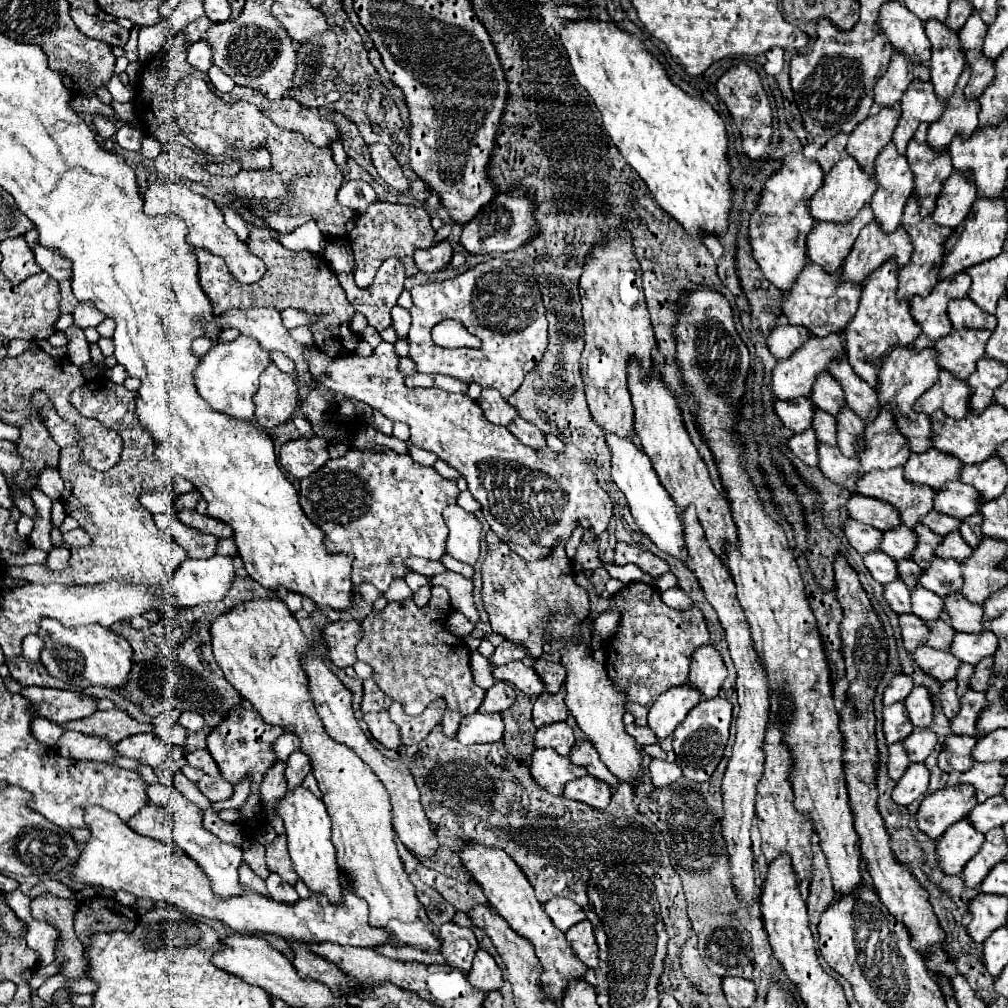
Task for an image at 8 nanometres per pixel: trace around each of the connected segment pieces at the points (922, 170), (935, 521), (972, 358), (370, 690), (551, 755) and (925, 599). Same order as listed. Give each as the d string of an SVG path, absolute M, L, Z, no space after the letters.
M920 124L918 132L914 134L914 138L906 148L906 160L914 174L912 196L916 196L920 204L920 216L928 216L930 212L934 212L934 204L942 188L942 180L946 180L952 174L948 150L930 152L930 146L926 144L926 130L928 124Z
M930 510L930 512L922 518L922 524L926 524L934 534L944 536L946 532L958 530L960 520L954 520L954 516L946 516L946 514L940 514L940 512Z
M950 332L938 344L934 350L938 352L938 366L942 370L948 370L954 378L966 380L970 372L974 372L976 362L984 356L984 344L988 342L988 336L992 332Z
M372 678L368 680L362 680L362 686L364 686L364 696L362 696L362 704L360 704L360 710L366 714L366 712L380 712L380 710L386 710L392 700L388 696L382 696L382 690L378 690L378 686L374 684Z
M538 748L534 752L532 764L530 764L532 778L550 794L560 796L564 792L566 782L586 776L586 768L576 766L570 762L570 758L560 756L552 748Z
M914 586L910 590L912 596L912 614L916 614L920 620L930 624L938 612L942 612L942 598L934 592L926 592L922 586Z

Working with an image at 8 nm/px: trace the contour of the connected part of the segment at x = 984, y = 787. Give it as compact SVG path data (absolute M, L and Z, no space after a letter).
M974 762L970 770L962 772L958 784L970 784L976 790L978 804L982 804L986 798L1000 794L1002 784L1006 782L1000 776L1000 768L1002 768L1000 762L998 764L994 764L994 762Z

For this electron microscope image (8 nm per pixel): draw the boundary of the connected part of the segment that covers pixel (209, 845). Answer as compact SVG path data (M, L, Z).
M182 796L176 798L176 808L172 812L172 828L174 828L174 842L202 868L202 872L210 880L212 892L218 898L226 900L232 896L242 896L242 886L238 884L238 866L244 862L242 850L236 846L230 846L230 844L224 844L214 834L204 830L202 814L200 814L200 808L196 804L188 802Z

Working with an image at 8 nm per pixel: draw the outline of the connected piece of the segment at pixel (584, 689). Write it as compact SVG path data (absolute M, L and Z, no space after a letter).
M574 642L564 644L560 648L560 664L566 668L566 706L576 718L578 726L584 730L584 734L592 740L594 748L598 750L602 762L610 768L612 774L620 778L620 782L638 784L638 772L642 768L642 754L638 752L634 740L626 736L622 716L626 712L626 694L618 692L612 684L612 680L606 674L606 668L602 662L596 662L592 658L592 644Z

